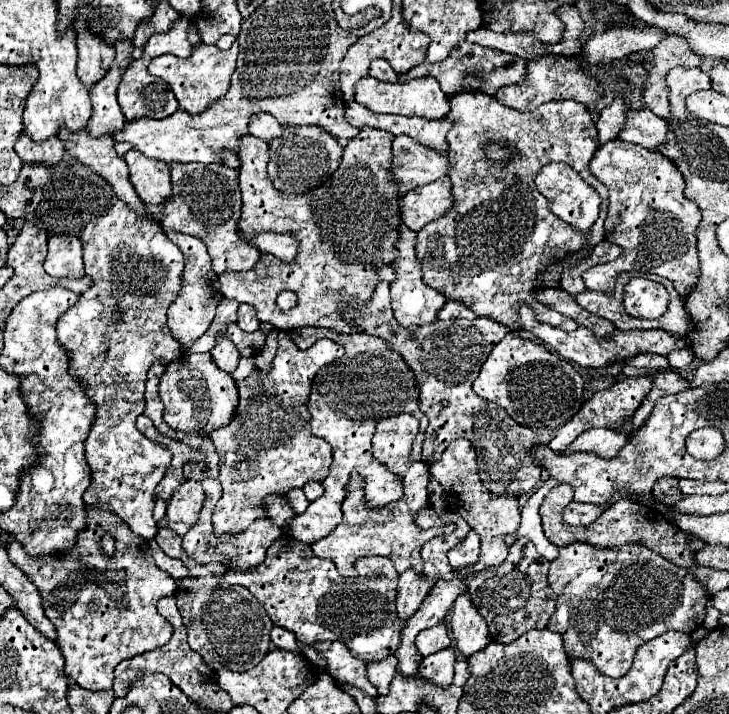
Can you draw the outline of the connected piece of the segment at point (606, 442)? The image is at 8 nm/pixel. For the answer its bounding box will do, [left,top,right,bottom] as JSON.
[564,429,628,457]

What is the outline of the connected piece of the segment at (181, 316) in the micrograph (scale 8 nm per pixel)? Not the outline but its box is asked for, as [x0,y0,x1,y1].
[166,231,222,351]

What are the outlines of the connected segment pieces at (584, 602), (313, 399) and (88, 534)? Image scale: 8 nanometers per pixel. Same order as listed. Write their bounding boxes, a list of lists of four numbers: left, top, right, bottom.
[[548,543,708,677],[288,327,426,545],[6,507,176,691]]

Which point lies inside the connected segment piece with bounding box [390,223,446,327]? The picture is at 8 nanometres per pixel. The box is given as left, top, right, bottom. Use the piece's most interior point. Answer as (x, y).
(414, 303)

